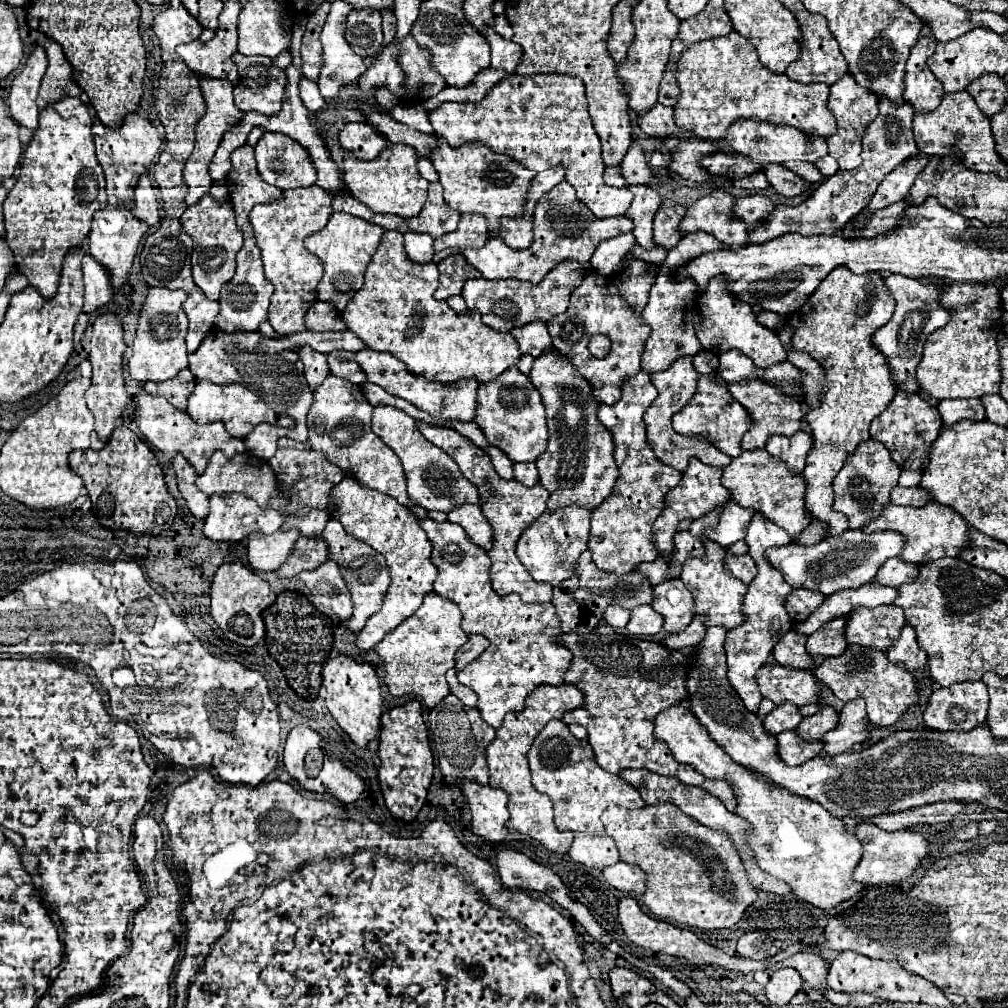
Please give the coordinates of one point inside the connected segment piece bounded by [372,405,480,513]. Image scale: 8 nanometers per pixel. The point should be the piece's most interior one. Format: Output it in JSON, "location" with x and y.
{"location":[433,481]}

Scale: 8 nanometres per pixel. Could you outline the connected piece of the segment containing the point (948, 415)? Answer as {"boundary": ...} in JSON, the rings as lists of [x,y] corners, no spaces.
{"boundary":[[[944,399],[940,401],[938,409],[944,425],[954,425],[960,419],[972,419],[972,421],[986,419],[984,405],[980,399]]]}

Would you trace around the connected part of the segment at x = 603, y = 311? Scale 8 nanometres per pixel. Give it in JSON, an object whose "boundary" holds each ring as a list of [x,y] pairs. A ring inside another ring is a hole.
{"boundary":[[[596,271],[588,273],[580,287],[574,289],[568,311],[552,317],[546,327],[552,337],[554,351],[572,361],[574,369],[590,383],[594,399],[604,405],[614,405],[620,399],[624,381],[640,373],[640,357],[644,343],[650,337],[650,325],[646,325],[642,315],[638,315],[632,305],[620,297],[612,277],[598,275]],[[594,333],[604,333],[612,341],[612,349],[604,359],[596,359],[588,351],[588,341]]]}

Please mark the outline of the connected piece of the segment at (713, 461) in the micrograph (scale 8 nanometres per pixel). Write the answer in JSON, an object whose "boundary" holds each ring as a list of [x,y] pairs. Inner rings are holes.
{"boundary":[[[680,357],[678,361],[674,361],[674,365],[670,365],[670,369],[666,369],[662,373],[656,373],[650,379],[652,379],[654,387],[658,389],[658,397],[654,399],[654,403],[644,413],[644,423],[646,423],[646,439],[648,439],[648,443],[650,443],[656,459],[660,459],[664,465],[670,465],[674,469],[686,469],[688,459],[690,457],[698,457],[704,465],[712,465],[712,467],[724,469],[732,461],[728,455],[724,455],[716,447],[708,445],[706,439],[702,439],[702,437],[678,435],[672,429],[672,421],[670,421],[672,415],[678,413],[682,407],[686,407],[688,401],[690,401],[690,397],[696,393],[698,373],[692,367],[692,357]]]}

